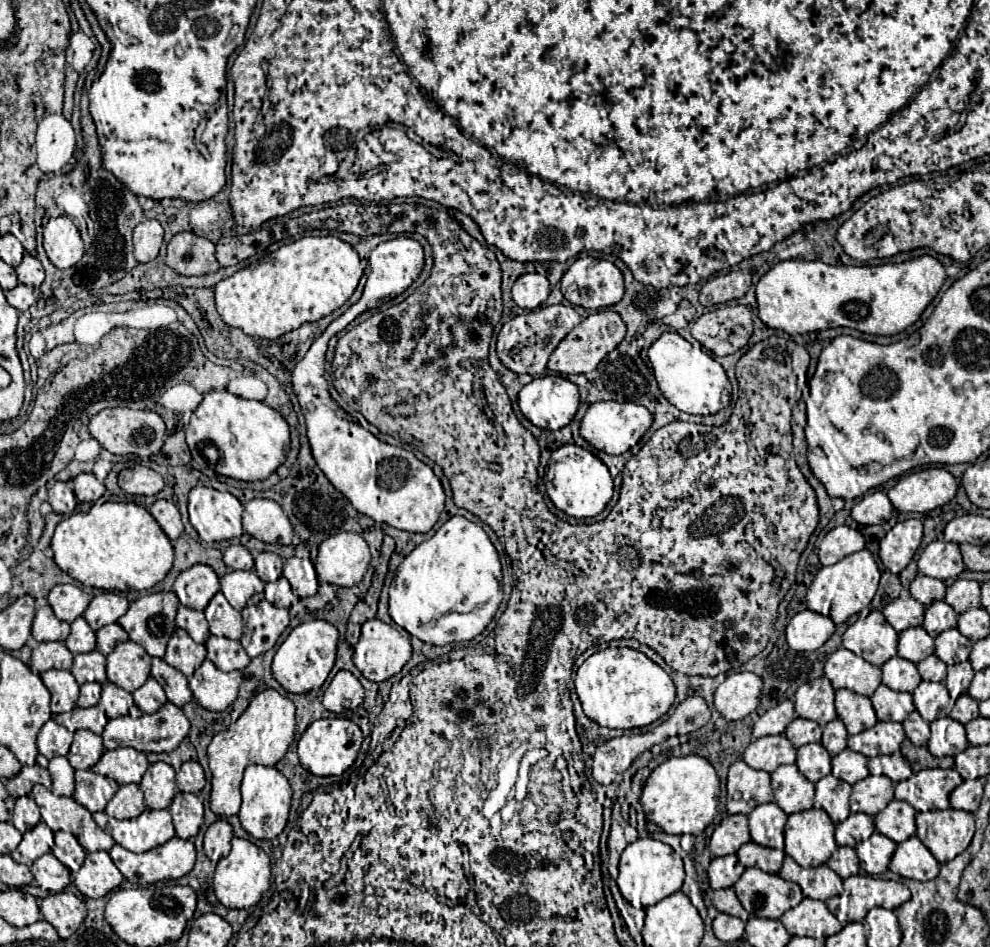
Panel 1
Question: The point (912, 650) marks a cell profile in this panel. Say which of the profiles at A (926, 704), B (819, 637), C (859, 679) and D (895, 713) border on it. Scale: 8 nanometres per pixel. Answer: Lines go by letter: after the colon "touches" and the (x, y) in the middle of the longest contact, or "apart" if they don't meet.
A: apart
B: apart
C: apart
D: apart

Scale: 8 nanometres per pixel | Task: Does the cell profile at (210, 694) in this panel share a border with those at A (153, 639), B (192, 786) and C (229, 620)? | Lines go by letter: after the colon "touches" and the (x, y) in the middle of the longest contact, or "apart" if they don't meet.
A: apart
B: apart
C: apart

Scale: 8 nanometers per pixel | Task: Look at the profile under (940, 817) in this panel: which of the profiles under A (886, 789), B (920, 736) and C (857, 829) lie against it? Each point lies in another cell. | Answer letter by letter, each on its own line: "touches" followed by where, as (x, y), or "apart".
A: apart
B: apart
C: apart

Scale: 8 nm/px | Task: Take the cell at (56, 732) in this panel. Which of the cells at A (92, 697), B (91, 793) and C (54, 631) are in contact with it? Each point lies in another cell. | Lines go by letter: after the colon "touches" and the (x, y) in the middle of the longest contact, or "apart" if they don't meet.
A: apart
B: apart
C: apart

